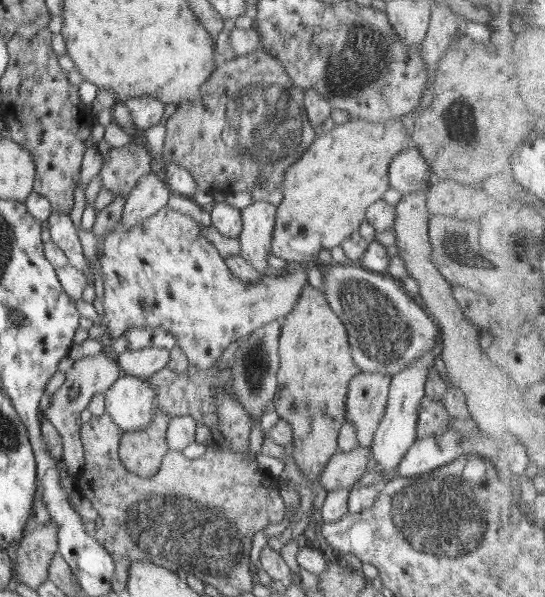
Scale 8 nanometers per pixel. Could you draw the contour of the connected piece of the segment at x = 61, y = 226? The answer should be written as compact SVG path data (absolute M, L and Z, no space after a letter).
M53 211L48 218L51 241L57 244L67 256L69 264L81 270L87 276L87 284L93 278L92 271L86 265L86 257L80 245L77 227L67 213Z

